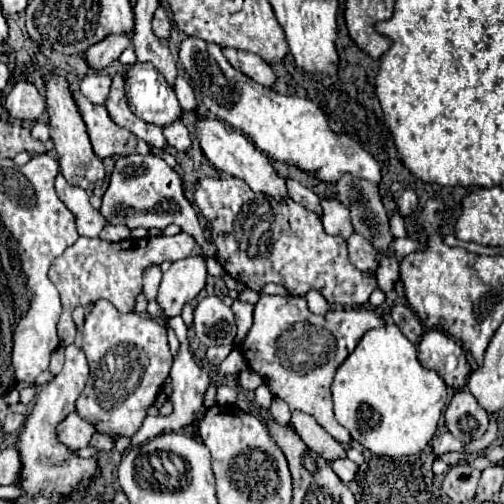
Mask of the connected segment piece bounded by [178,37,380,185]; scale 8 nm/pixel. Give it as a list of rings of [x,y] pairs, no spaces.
[[[186,37],[180,43],[178,55],[208,111],[220,121],[226,121],[230,127],[240,129],[260,151],[270,155],[274,161],[296,165],[302,171],[318,169],[316,177],[326,183],[338,181],[344,171],[354,177],[366,177],[376,185],[380,183],[380,167],[374,157],[348,135],[332,133],[322,109],[312,101],[280,95],[274,89],[258,85],[244,73],[236,71],[224,57],[222,47],[216,43],[206,43],[198,37]]]

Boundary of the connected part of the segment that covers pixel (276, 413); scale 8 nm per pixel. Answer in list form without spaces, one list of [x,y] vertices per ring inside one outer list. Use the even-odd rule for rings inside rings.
[[[274,397],[272,399],[272,407],[270,407],[270,415],[274,417],[274,421],[282,427],[292,427],[292,411],[286,405],[286,401]]]

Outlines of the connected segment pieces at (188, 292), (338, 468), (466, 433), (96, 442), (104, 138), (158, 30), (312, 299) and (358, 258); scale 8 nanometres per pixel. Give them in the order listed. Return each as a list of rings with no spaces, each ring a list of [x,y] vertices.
[[[190,255],[172,263],[172,267],[162,275],[156,297],[166,317],[182,313],[182,307],[204,289],[206,275],[206,259],[200,255]]]
[[[336,459],[336,461],[330,463],[330,465],[332,465],[334,473],[336,473],[344,483],[350,483],[350,481],[356,477],[356,473],[358,473],[358,465],[352,463],[350,459]]]
[[[462,389],[450,399],[444,411],[444,425],[456,439],[460,439],[462,443],[470,443],[486,433],[488,415],[486,411],[482,411],[482,407],[478,407],[474,395]]]
[[[96,433],[94,439],[90,441],[90,445],[94,445],[98,451],[106,451],[106,453],[108,453],[108,451],[114,447],[116,439],[118,439],[118,435],[104,435],[104,433]]]
[[[74,91],[74,99],[78,103],[78,109],[82,113],[82,119],[88,127],[88,135],[94,147],[94,153],[104,157],[116,157],[116,155],[148,155],[148,143],[132,135],[128,129],[118,127],[104,105],[92,105],[80,91]]]
[[[162,5],[158,7],[152,25],[154,25],[154,35],[156,35],[158,39],[170,39],[170,29],[172,29],[172,25],[170,25],[170,19],[168,19],[166,9],[164,9]]]
[[[310,291],[310,293],[306,295],[306,299],[308,299],[310,309],[312,309],[316,315],[324,315],[324,313],[330,309],[328,301],[326,301],[318,291]]]
[[[354,233],[348,239],[348,251],[350,251],[350,261],[360,269],[360,271],[376,271],[378,261],[376,261],[376,253],[374,247],[370,247],[370,243],[366,243],[366,239],[362,239],[362,235]]]

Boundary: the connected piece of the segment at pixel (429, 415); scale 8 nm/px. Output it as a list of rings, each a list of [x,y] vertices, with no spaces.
[[[388,321],[382,327],[370,329],[342,363],[342,367],[336,371],[332,383],[332,397],[336,419],[350,431],[354,441],[358,441],[376,455],[398,459],[422,451],[434,437],[438,419],[442,417],[442,411],[448,403],[448,387],[436,371],[424,369],[420,365],[416,345],[410,343],[392,321]]]

